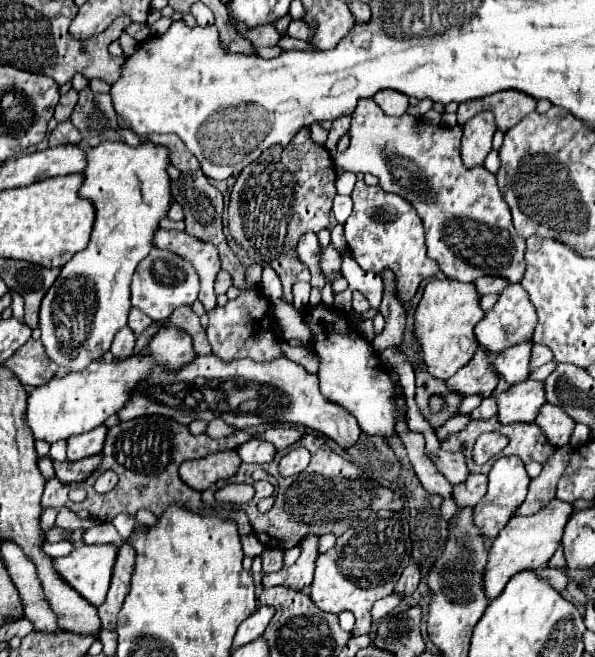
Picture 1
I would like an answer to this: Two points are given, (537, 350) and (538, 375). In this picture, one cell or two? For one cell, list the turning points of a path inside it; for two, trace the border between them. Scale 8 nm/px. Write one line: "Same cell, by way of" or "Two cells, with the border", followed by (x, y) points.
Two cells, with the border (530, 372), (534, 372), (537, 368), (555, 360)

